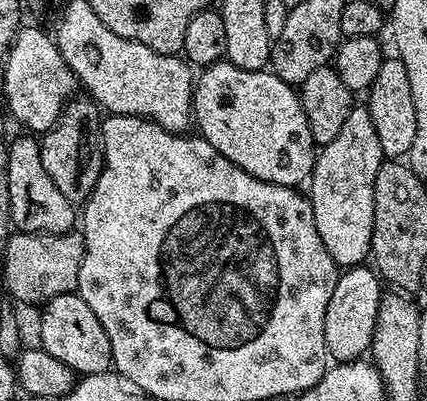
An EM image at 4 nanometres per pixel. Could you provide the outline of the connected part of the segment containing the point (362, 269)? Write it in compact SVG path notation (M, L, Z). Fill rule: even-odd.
M372 266L346 267L338 274L331 301L327 301L327 317L323 317L323 341L330 360L349 363L372 348L382 294L382 280Z

